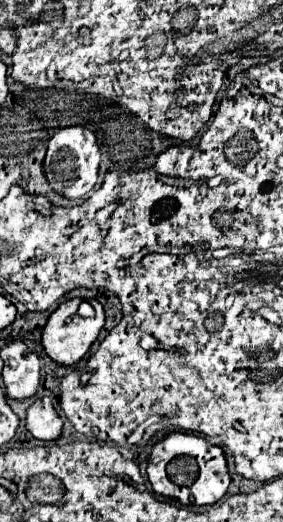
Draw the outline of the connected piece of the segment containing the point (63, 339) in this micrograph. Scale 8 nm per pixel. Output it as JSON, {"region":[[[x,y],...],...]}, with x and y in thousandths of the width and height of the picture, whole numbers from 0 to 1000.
{"region":[[[258,571],[230,582],[216,582],[166,613],[159,628],[152,628],[152,667],[166,674],[166,682],[216,697],[216,701],[258,701],[272,693],[286,693],[300,686],[300,678],[314,674],[322,659],[343,651],[364,621],[371,621],[371,602],[364,602],[364,586],[343,579],[343,575],[314,575],[314,582],[336,590],[336,605],[329,609],[286,609],[286,605],[265,605],[265,598],[279,594],[279,582],[293,575],[279,571]]]}

